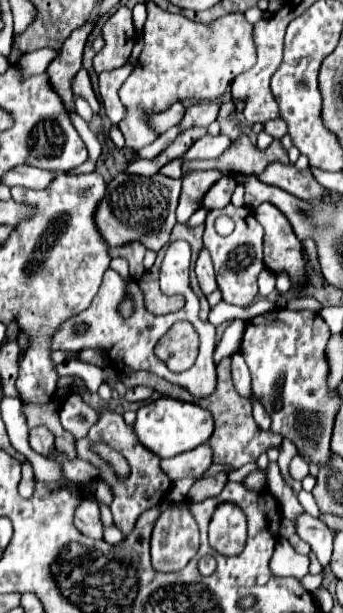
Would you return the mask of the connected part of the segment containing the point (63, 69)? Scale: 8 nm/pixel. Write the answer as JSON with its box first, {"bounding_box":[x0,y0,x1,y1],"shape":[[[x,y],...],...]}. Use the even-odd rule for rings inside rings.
{"bounding_box":[48,22,92,112],"shape":[[[86,22],[82,28],[74,30],[74,34],[64,42],[62,54],[48,66],[48,76],[52,78],[52,88],[64,100],[68,112],[76,112],[74,108],[74,92],[72,92],[72,78],[82,68],[82,50],[86,38],[92,30],[92,22]]]}

